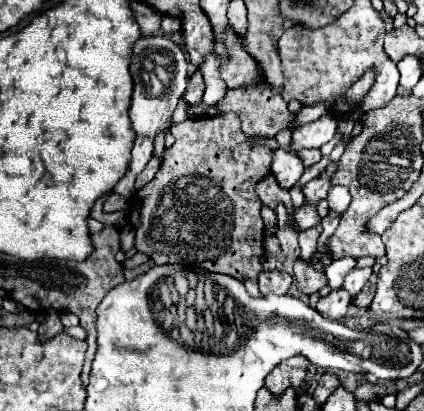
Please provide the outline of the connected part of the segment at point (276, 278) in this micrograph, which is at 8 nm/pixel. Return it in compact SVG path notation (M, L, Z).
M271 270L271 272L261 272L259 274L259 290L263 296L269 294L287 294L293 278L287 272L281 270Z

